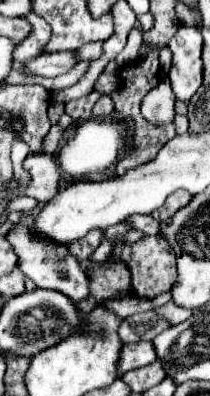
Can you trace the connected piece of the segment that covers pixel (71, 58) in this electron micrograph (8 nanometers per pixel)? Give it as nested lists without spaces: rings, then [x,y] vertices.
[[[66,50],[66,52],[50,52],[50,54],[42,54],[40,58],[34,58],[34,62],[26,62],[28,70],[40,76],[60,76],[66,74],[68,70],[72,70],[78,64],[78,54],[76,50]]]

